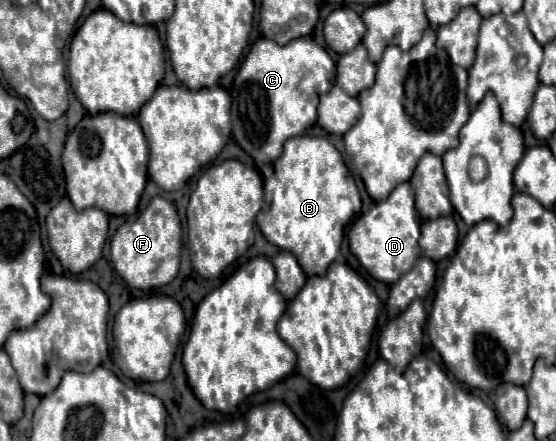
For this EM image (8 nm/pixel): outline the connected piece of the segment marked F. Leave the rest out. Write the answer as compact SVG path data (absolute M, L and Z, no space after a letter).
M155 196L133 222L119 226L111 240L111 262L115 272L133 288L151 290L169 284L179 272L181 260L181 222L171 202Z

